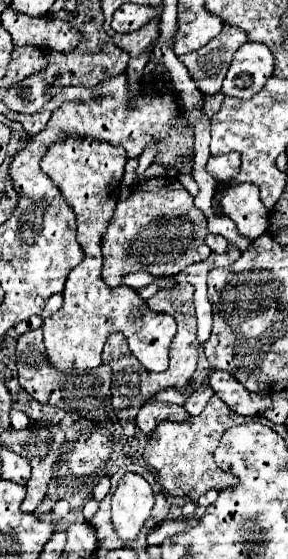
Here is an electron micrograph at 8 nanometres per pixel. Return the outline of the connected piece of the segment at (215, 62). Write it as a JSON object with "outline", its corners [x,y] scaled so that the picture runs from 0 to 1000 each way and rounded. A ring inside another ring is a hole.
{"outline":[[[785,41],[778,52],[764,55],[764,63],[743,66],[722,81],[708,81],[701,88],[688,88],[674,95],[625,98],[618,106],[646,116],[660,138],[681,145],[688,159],[708,170],[743,170],[771,156],[799,106],[813,102],[819,88],[854,73],[861,70],[840,52]]]}

